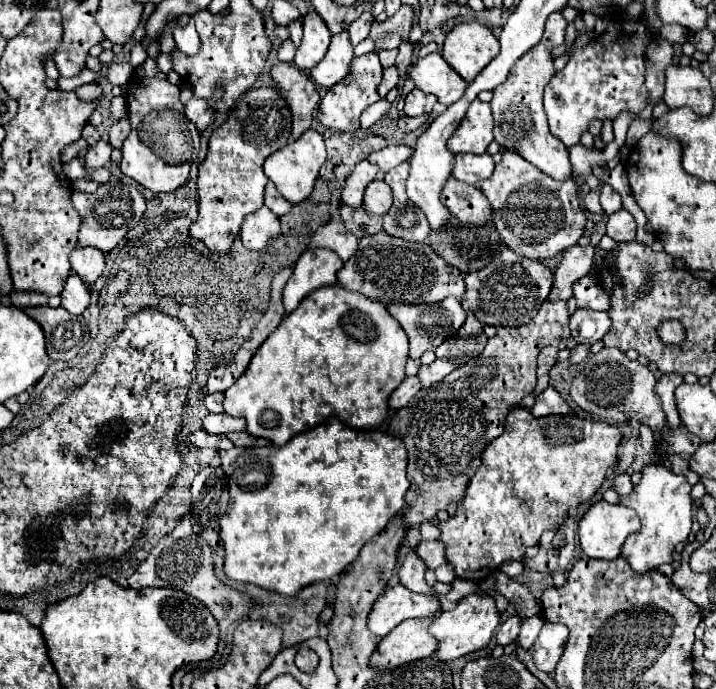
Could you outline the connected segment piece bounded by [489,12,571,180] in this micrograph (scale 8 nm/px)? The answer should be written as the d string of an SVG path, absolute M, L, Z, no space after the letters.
M560 12L551 14L545 24L543 40L529 52L525 52L511 68L507 80L499 84L493 90L493 100L489 102L493 120L495 120L495 142L505 148L519 152L525 160L541 168L547 176L555 180L565 180L571 176L571 164L569 164L569 152L567 148L549 132L547 116L543 110L543 90L549 84L549 80L555 74L553 60L551 60L551 48L563 44L567 21Z

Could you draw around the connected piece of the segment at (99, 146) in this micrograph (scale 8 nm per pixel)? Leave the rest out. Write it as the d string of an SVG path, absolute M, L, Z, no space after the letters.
M99 140L97 144L93 144L93 146L89 146L87 148L87 168L103 168L103 166L107 166L107 162L109 162L109 158L111 158L111 152L113 152L113 146L109 144L109 142L105 142L105 140Z

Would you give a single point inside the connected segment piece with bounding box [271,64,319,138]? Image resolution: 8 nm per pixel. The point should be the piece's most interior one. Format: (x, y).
(301, 95)

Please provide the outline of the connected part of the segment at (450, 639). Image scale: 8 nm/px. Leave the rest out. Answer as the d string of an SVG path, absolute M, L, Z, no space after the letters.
M469 594L465 598L461 598L457 602L457 606L453 610L443 610L435 620L433 624L429 626L429 632L437 638L439 642L439 648L437 648L437 656L441 660L455 660L455 658L461 658L469 652L475 652L475 650L481 650L489 644L495 628L499 626L499 612L495 608L495 600L487 594Z

